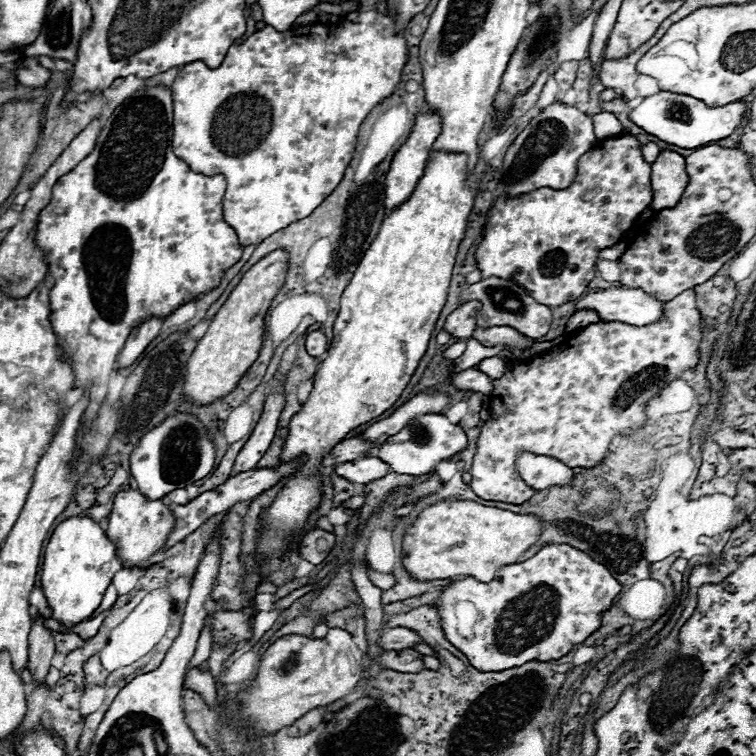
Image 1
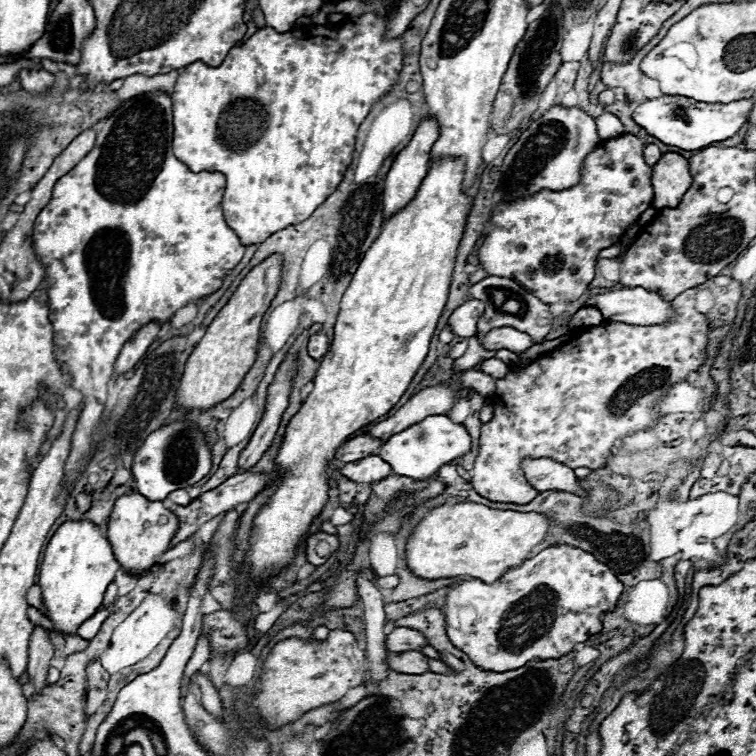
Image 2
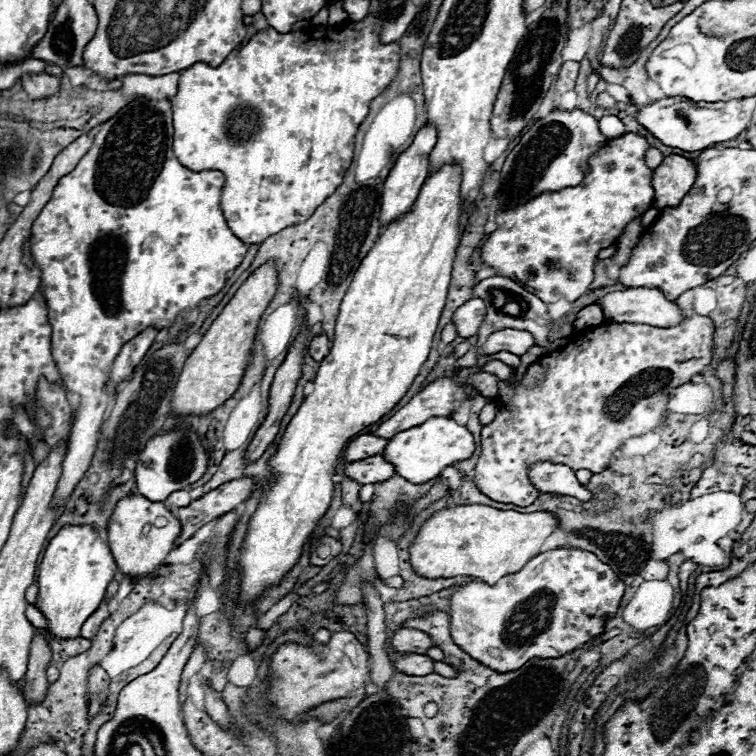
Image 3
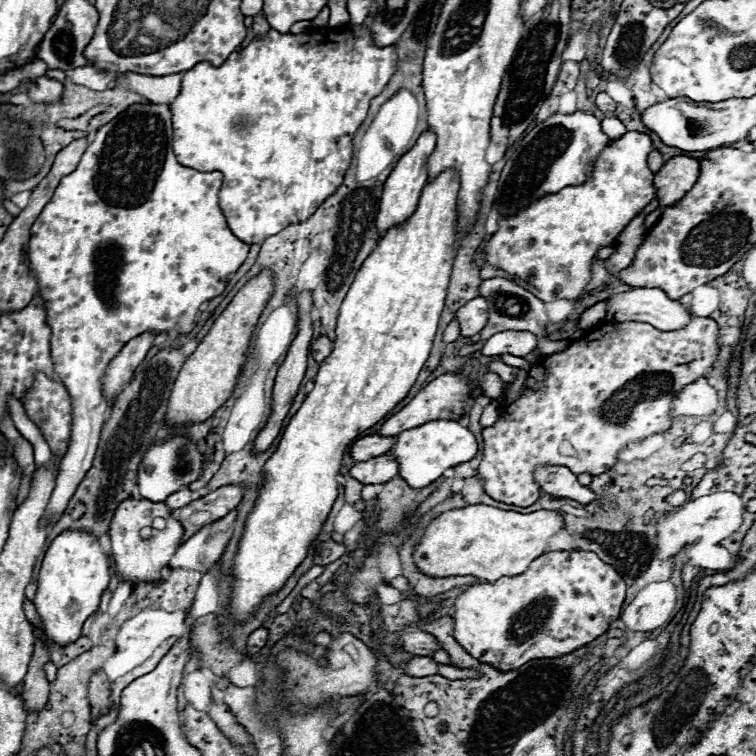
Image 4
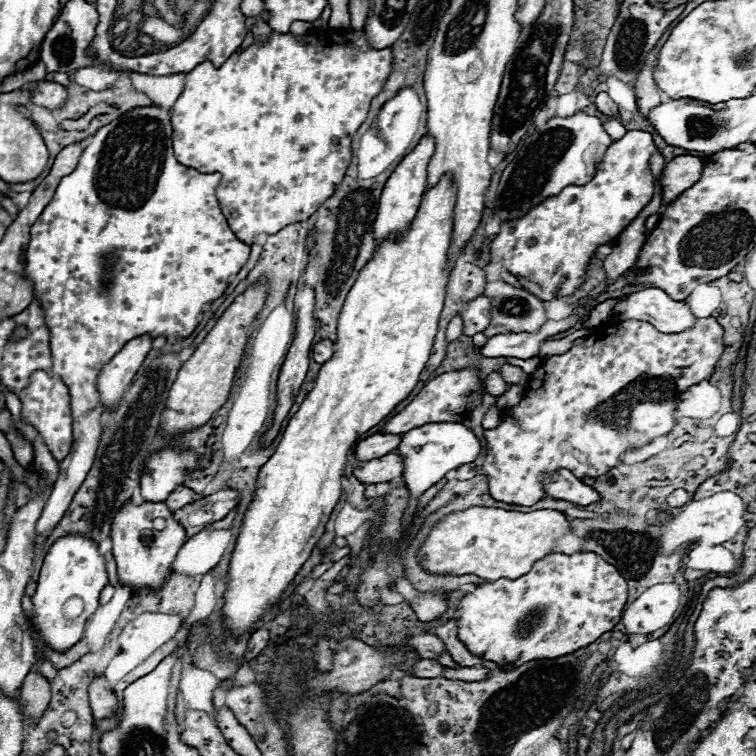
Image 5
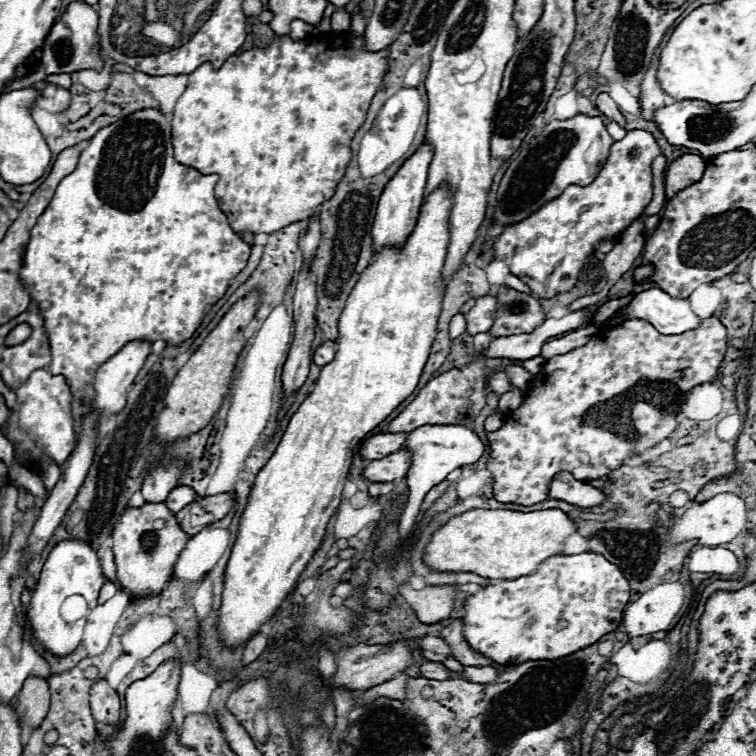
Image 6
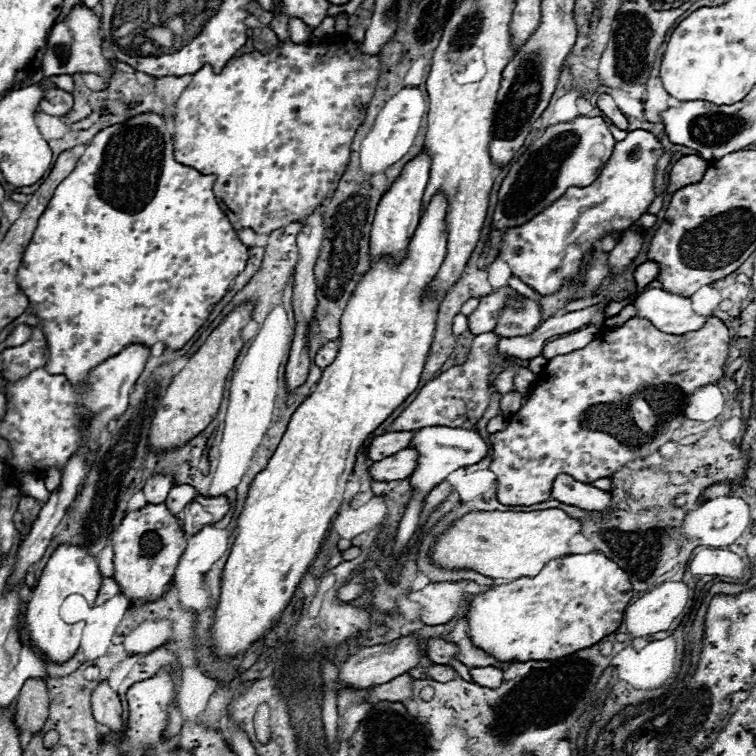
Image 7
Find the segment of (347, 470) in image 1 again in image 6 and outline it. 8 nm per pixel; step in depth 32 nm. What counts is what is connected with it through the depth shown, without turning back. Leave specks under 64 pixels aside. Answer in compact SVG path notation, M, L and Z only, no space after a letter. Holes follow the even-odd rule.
M394 452L380 460L372 460L362 470L362 478L368 482L392 482L396 478L404 478L410 466L410 454L408 452Z

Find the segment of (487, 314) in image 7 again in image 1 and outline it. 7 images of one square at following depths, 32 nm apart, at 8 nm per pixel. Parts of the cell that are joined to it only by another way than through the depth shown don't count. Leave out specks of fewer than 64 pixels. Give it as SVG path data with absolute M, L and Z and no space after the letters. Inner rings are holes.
M466 302L462 306L458 306L444 322L444 332L452 334L454 338L470 338L470 332L474 332L476 328L476 312L480 310L478 302Z

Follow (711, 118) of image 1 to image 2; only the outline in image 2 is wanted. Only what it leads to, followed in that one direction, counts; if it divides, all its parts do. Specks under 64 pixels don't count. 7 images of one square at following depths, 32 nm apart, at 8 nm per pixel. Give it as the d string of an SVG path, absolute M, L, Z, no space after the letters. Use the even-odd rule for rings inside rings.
M662 94L658 98L650 98L642 102L632 112L632 120L638 126L642 126L648 134L656 136L668 146L678 146L682 150L698 150L714 142L722 142L734 136L740 128L748 126L752 104L754 100L748 100L748 98L736 100L730 104L706 104L706 102L696 102L694 98L688 98L688 96Z

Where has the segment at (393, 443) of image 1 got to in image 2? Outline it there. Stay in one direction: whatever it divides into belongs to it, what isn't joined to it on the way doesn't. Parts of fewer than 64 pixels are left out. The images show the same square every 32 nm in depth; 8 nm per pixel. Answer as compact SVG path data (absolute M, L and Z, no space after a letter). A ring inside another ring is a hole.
M434 414L434 416L426 416L422 422L408 426L406 430L390 436L386 440L386 444L380 448L378 456L392 466L392 472L410 476L414 480L422 480L422 478L436 476L438 468L442 464L448 464L454 458L464 456L468 450L470 450L470 436L468 436L466 428L460 424L454 424L444 414Z

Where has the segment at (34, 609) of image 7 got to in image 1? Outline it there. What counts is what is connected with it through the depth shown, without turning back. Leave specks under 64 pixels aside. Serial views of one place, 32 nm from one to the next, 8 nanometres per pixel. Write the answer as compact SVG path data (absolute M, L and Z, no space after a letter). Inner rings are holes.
M72 516L66 518L64 522L60 522L52 534L52 542L46 544L46 552L44 552L44 564L42 564L42 590L46 594L48 606L52 608L56 620L60 620L64 626L74 626L82 620L86 620L102 602L102 596L108 588L108 584L112 582L114 574L122 568L122 560L118 558L118 550L116 550L116 542L112 542L104 528L88 518L88 516Z

